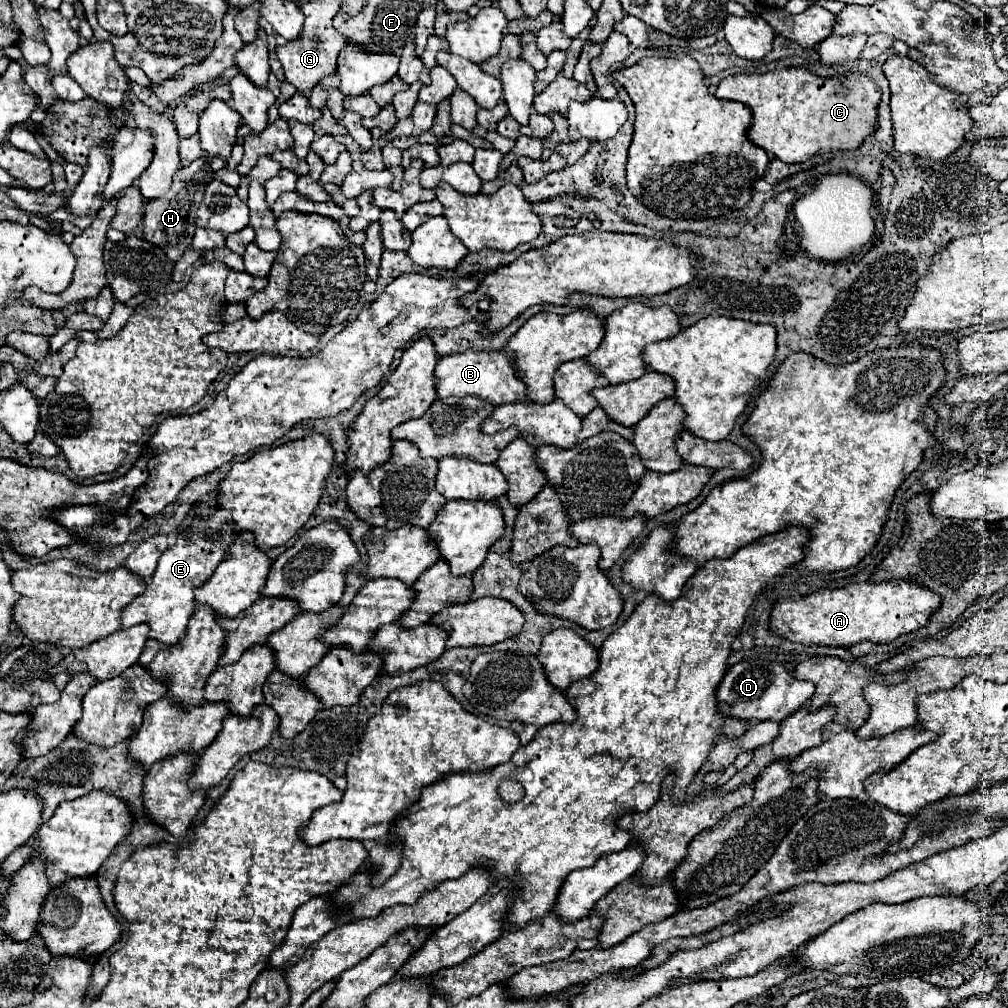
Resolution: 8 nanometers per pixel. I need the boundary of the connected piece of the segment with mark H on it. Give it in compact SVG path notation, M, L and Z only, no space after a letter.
M202 156L198 160L194 160L190 166L180 168L174 174L174 182L172 188L168 190L168 194L164 198L152 200L144 206L144 218L142 218L142 238L146 242L152 242L154 246L158 246L162 252L166 252L166 256L176 262L186 248L190 248L192 236L196 232L196 210L202 202L204 190L210 184L206 180L206 174L218 172L220 168L224 168L224 160L222 158L210 158L210 156Z

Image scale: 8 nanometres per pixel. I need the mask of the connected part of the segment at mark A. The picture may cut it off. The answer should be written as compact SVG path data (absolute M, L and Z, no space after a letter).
M888 580L888 582L862 582L852 584L846 588L836 590L818 590L806 598L792 600L792 598L778 598L772 612L770 612L770 630L776 636L782 636L790 642L798 644L816 644L816 646L852 646L862 640L876 642L876 644L888 644L896 640L902 634L914 632L922 626L926 626L930 614L938 610L940 598L938 594L932 594L932 590L926 590L918 584L910 584L906 580Z

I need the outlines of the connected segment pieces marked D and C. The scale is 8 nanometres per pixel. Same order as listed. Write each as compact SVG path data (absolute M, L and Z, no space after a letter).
M738 662L730 666L718 684L716 698L718 698L718 712L746 720L746 722L782 722L786 716L794 714L804 706L814 694L812 682L796 680L782 664L778 662L760 662L760 666L752 666L750 662Z
M804 68L774 70L768 74L734 74L724 78L716 88L716 98L738 100L752 110L752 126L746 136L756 146L772 152L782 162L806 162L812 156L832 150L854 150L876 128L876 112L880 102L880 88L874 80L862 74L850 74L842 78L818 78Z

